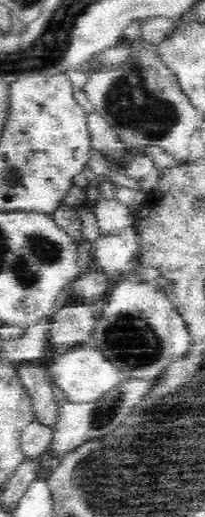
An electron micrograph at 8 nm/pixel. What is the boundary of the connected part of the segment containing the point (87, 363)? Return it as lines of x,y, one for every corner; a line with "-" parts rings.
76,347
55,356
48,364
51,382
59,387
73,403
91,403
101,399
108,391
124,379
122,371
115,367
99,349

